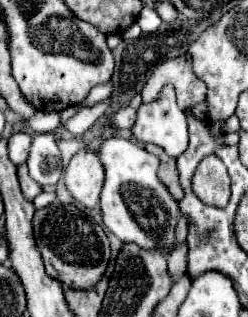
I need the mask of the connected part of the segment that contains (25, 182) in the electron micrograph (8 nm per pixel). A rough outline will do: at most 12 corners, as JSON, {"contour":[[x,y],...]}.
{"contour":[[27,165],[19,167],[21,191],[33,201],[43,189],[27,173]]}

